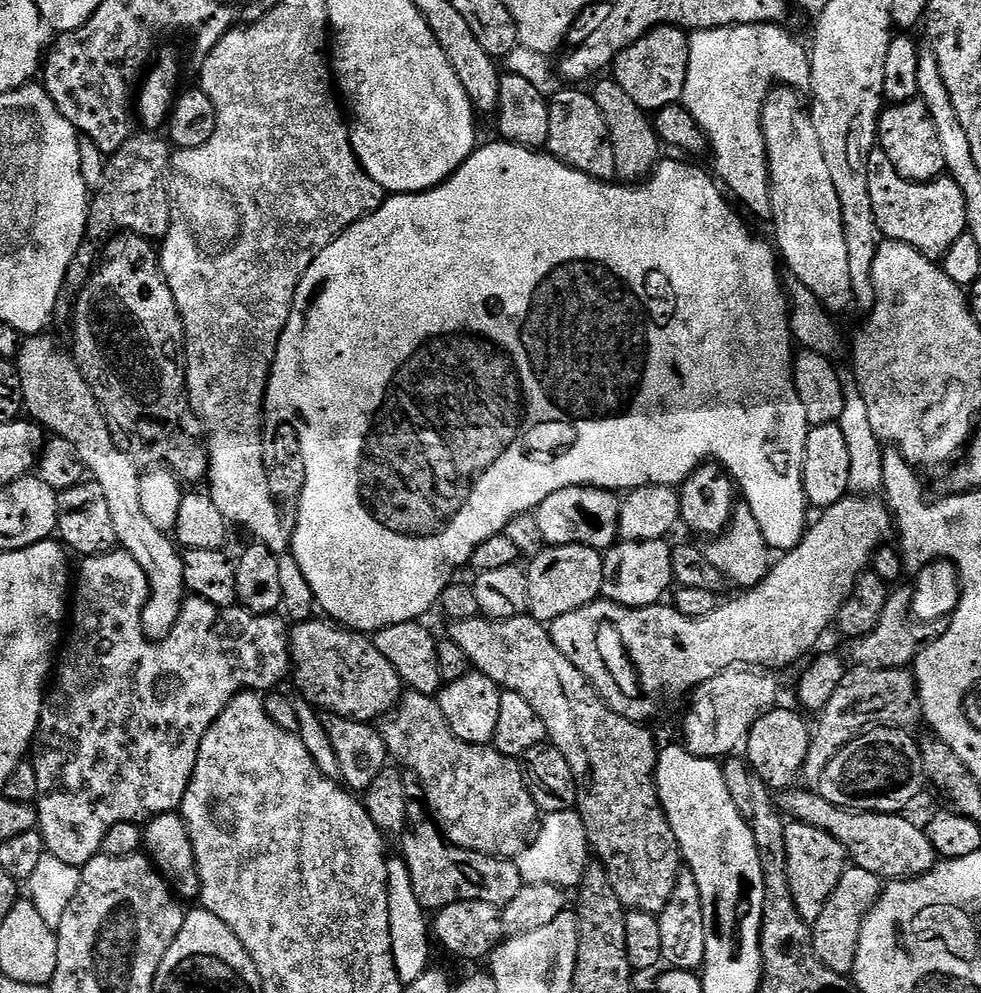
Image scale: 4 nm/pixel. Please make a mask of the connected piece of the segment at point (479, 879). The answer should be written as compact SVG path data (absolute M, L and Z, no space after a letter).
M409 798L406 802L406 822L399 840L410 882L414 882L414 894L426 910L439 910L454 902L490 902L503 909L524 889L515 859L487 856L448 843L423 799Z

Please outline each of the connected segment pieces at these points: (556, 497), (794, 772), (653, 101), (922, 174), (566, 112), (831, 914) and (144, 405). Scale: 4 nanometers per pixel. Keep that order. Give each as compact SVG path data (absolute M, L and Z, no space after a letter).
M591 486L587 488L567 488L550 494L550 498L546 498L535 508L534 515L538 522L538 530L542 532L545 545L557 548L567 544L577 544L578 546L607 550L618 540L620 502L621 497L615 492L609 492L606 488L593 488Z
M780 707L769 708L753 722L746 741L746 759L748 767L752 769L755 779L761 785L769 784L770 787L776 788L775 790L787 790L797 783L798 777L804 771L810 724L799 716L799 711L791 712L788 708Z
M656 28L618 54L614 78L645 112L655 114L658 109L679 104L685 99L684 87L690 73L690 43L687 39L683 28Z
M917 98L905 104L885 107L876 127L876 139L886 158L890 158L890 166L894 166L894 170L904 180L915 184L929 184L945 175L942 142L938 142L934 118L930 118L930 110L926 110L923 100Z
M568 86L549 99L550 138L546 145L547 155L556 157L595 180L615 181L614 146L606 130L606 118L602 118L602 110L598 110L598 102L594 102L591 91L579 92L580 90L579 87Z
M849 866L844 869L838 886L834 886L834 894L830 894L826 906L822 906L822 914L818 914L816 921L811 924L814 952L823 964L834 970L834 974L851 977L855 973L860 931L868 912L878 902L881 891L879 876L870 874L870 870Z
M132 238L129 241L129 244L113 260L106 261L85 282L84 289L76 296L76 309L72 312L72 332L76 335L74 359L76 365L80 367L82 378L86 378L94 398L100 403L100 408L105 416L108 417L108 423L112 425L119 443L123 445L128 455L136 461L137 465L152 464L148 466L163 466L185 485L196 486L199 485L196 483L199 480L201 483L208 474L208 446L206 443L206 429L203 422L200 421L198 413L192 409L192 403L188 397L188 383L184 377L184 320L180 316L178 306L174 302L174 294L166 282L164 272L160 269L157 249L143 238Z

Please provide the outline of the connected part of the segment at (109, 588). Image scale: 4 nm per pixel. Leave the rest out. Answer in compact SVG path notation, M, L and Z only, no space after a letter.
M123 550L103 552L97 556L85 556L79 561L80 573L74 576L74 591L70 596L70 631L58 652L58 663L54 668L54 683L44 697L44 705L40 711L40 721L36 727L36 738L30 749L30 762L34 766L34 774L38 774L38 794L34 801L36 813L40 819L38 831L44 840L47 855L62 858L70 866L83 869L95 856L101 855L102 838L106 838L106 830L110 826L118 826L122 822L140 824L147 822L154 816L161 816L167 812L176 812L184 800L186 790L190 786L190 778L194 774L194 766L198 762L198 750L210 726L230 706L230 702L241 692L257 694L276 690L280 684L290 676L292 667L292 652L290 649L290 628L279 615L269 614L255 616L253 612L239 606L219 608L202 598L189 595L180 607L178 622L170 630L165 640L149 640L142 630L142 610L148 601L148 579L134 562L134 558Z

